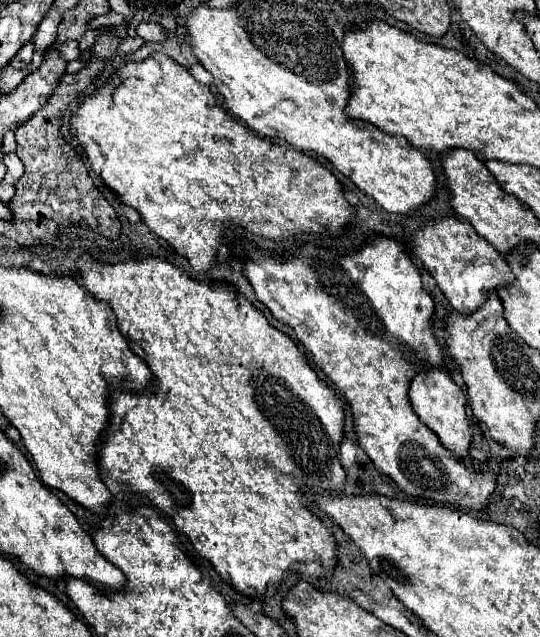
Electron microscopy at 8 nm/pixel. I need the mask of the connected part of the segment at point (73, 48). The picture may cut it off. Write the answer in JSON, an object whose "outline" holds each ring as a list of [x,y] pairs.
{"outline":[[[65,42],[63,46],[61,46],[61,54],[63,54],[63,58],[67,60],[67,62],[71,62],[71,60],[79,60],[79,56],[81,56],[81,50],[79,50],[79,44],[77,42]]]}

